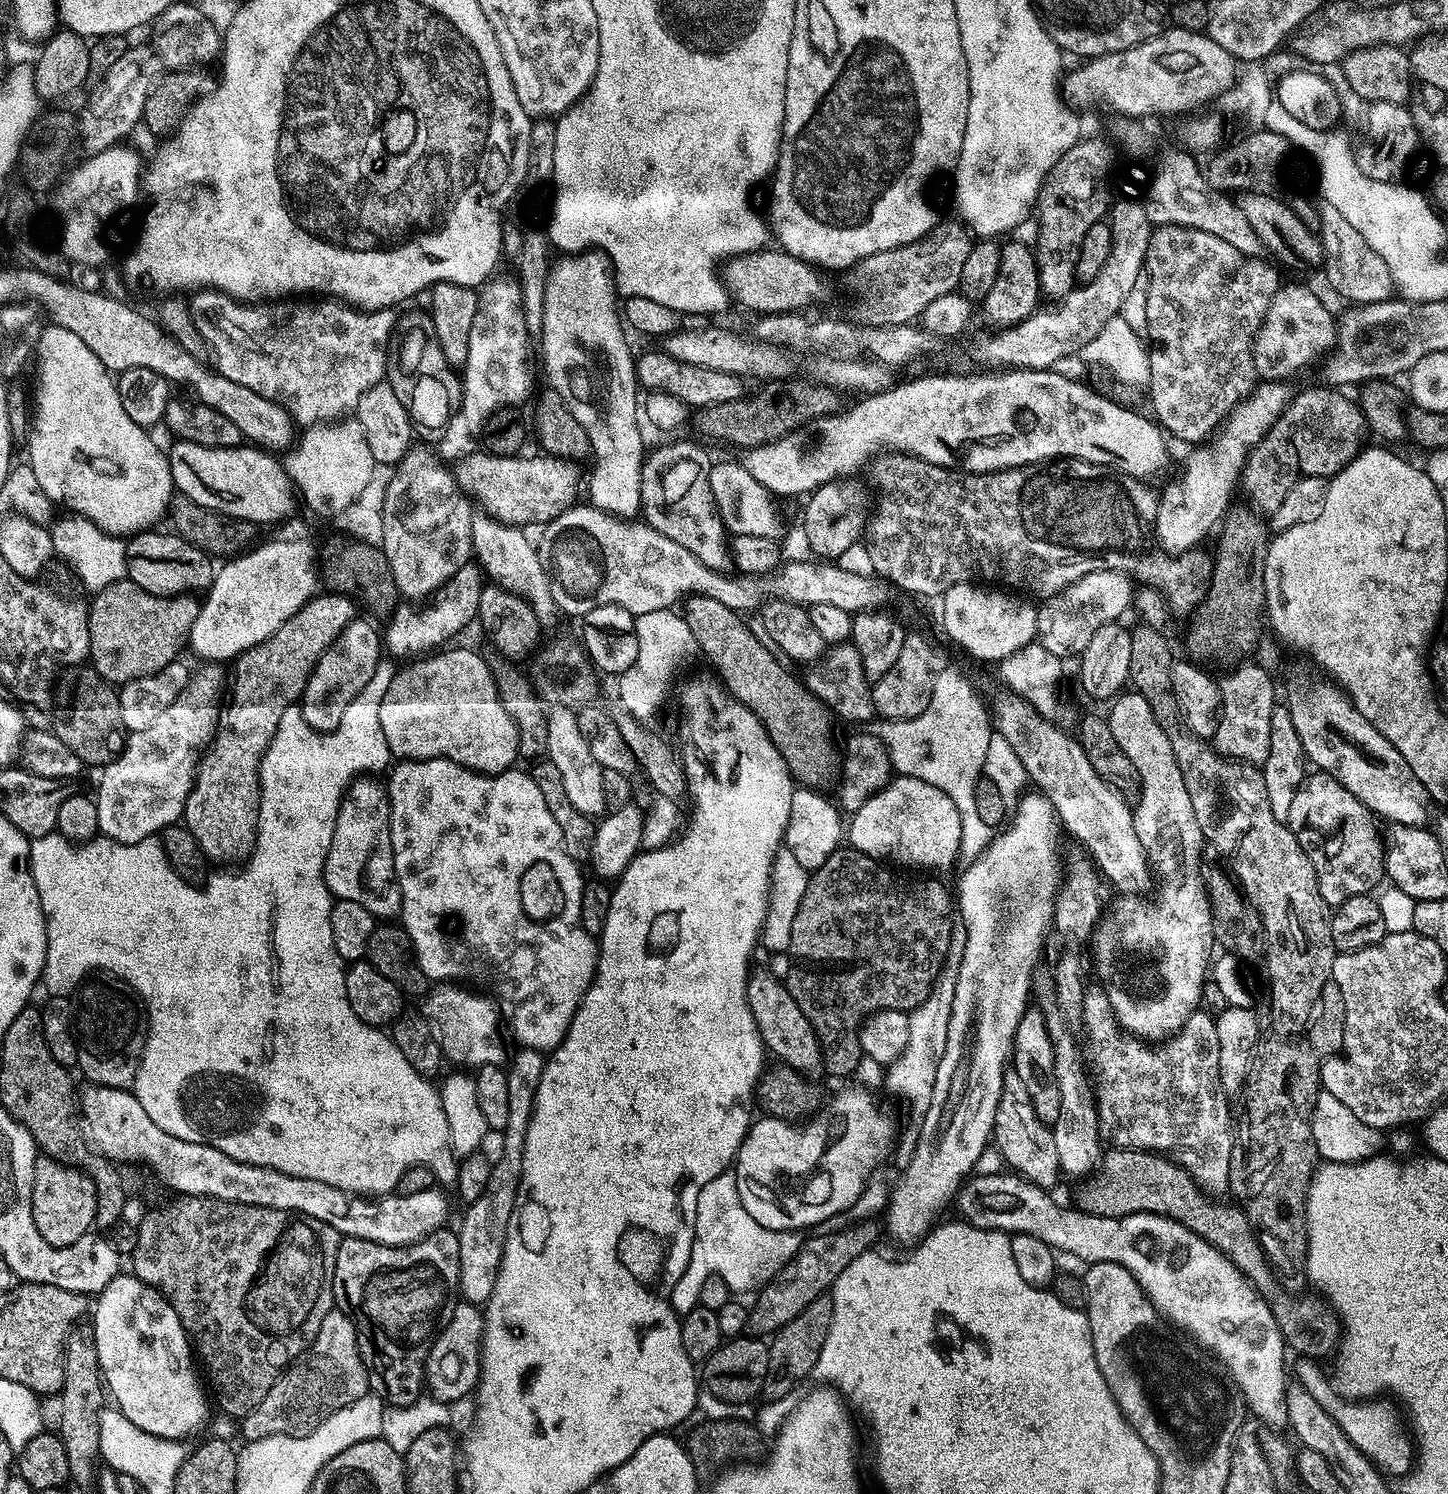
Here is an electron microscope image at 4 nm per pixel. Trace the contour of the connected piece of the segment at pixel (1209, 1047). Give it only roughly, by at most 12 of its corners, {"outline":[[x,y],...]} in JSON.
{"outline":[[1085,994],[1101,1133],[1227,1193],[1215,1019],[1147,1044]]}

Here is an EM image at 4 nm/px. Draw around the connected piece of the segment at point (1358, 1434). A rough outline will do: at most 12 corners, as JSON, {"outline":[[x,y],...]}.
{"outline":[[1315,1359],[1297,1361],[1342,1434],[1385,1475],[1407,1475],[1414,1440],[1397,1408],[1345,1398]]}

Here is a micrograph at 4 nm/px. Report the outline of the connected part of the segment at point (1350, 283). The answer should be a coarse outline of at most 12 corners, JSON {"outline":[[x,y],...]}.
{"outline":[[1327,206],[1322,273],[1341,301],[1393,299],[1390,266]]}

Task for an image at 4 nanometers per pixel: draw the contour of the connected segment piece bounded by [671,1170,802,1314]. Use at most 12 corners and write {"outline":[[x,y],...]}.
{"outline":[[735,1171],[698,1194],[694,1246],[672,1308],[702,1282],[732,1294],[771,1280],[800,1251],[799,1231],[758,1226]]}

